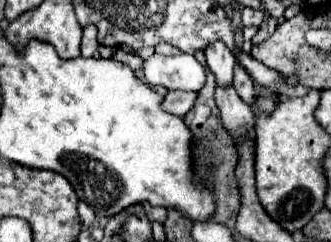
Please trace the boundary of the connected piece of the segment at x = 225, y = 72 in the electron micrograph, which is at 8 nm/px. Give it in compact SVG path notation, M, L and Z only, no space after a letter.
M214 42L206 48L206 66L216 76L218 86L230 86L232 84L232 70L234 70L236 58L222 42Z

